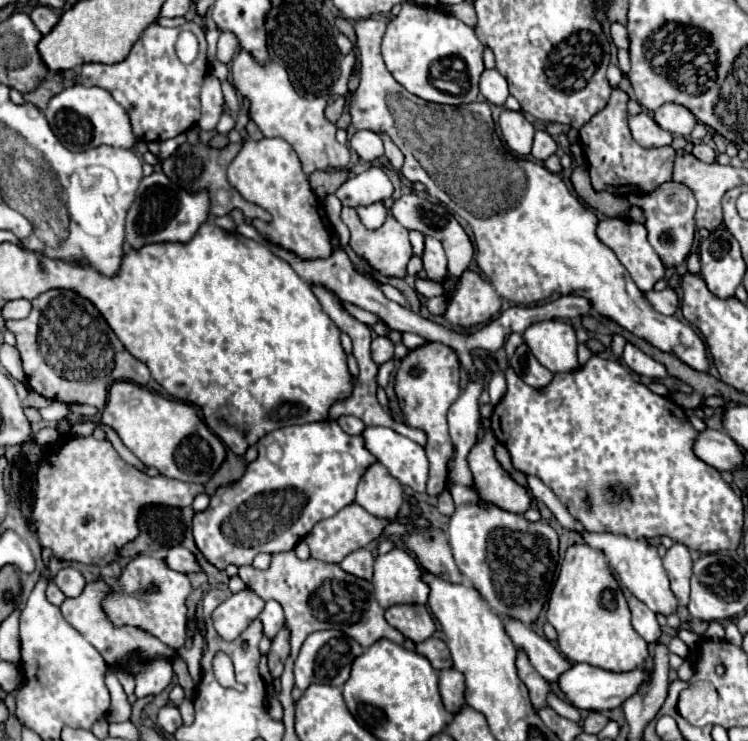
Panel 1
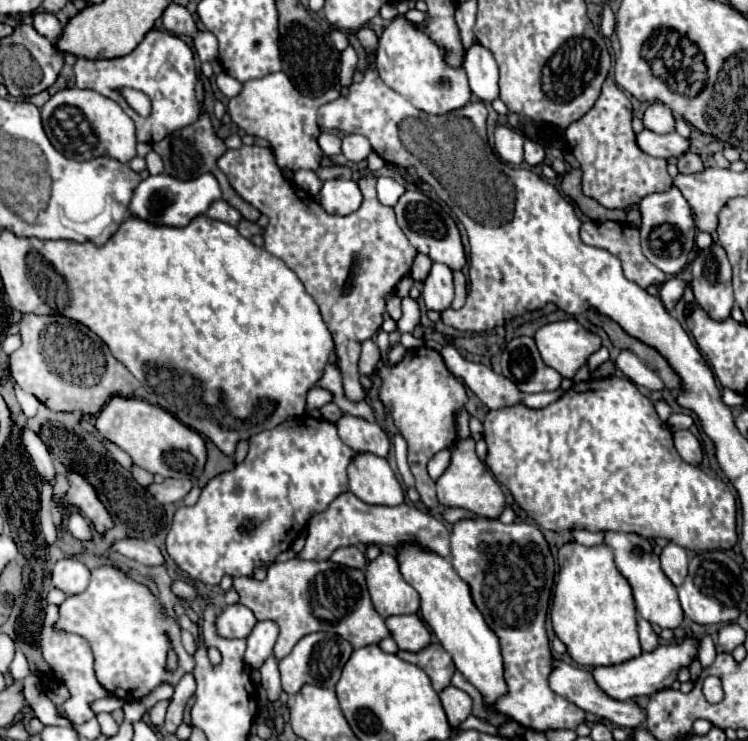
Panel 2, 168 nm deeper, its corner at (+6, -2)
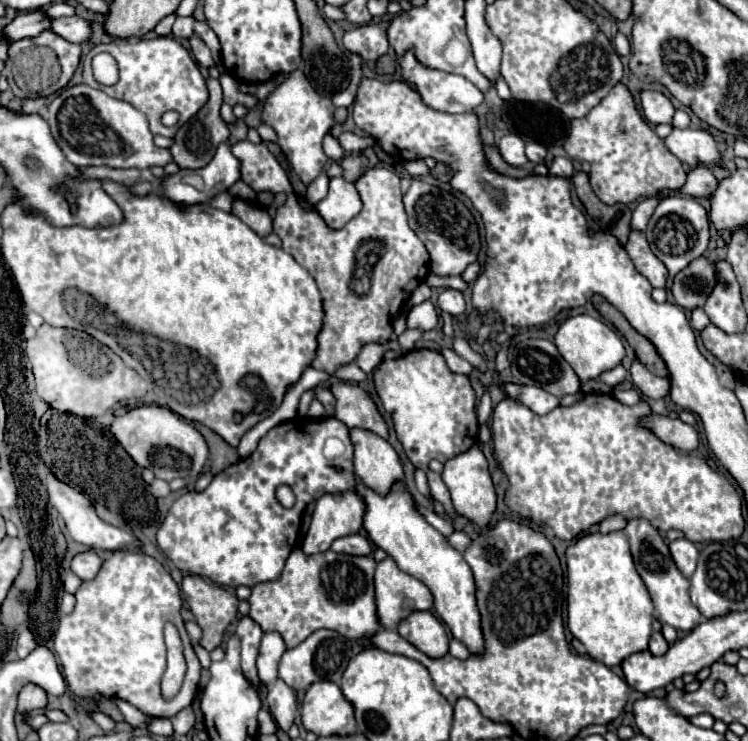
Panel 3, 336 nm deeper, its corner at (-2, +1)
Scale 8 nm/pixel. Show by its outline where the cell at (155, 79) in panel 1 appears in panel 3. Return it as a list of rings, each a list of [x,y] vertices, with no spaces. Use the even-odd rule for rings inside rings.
[[[156,37],[156,39],[148,39],[148,41],[134,41],[134,43],[132,41],[114,41],[110,45],[96,45],[84,59],[84,83],[94,89],[102,89],[104,93],[108,93],[114,99],[130,103],[132,107],[136,107],[138,111],[142,111],[148,117],[150,131],[154,135],[166,135],[166,137],[174,137],[176,131],[192,115],[196,115],[200,111],[200,107],[208,101],[206,81],[200,75],[196,61],[172,37]],[[102,51],[110,53],[118,61],[118,67],[120,67],[120,79],[112,87],[104,87],[92,77],[92,67],[90,67],[92,57]],[[166,111],[180,113],[180,121],[174,127],[164,127],[160,123],[160,117]]]

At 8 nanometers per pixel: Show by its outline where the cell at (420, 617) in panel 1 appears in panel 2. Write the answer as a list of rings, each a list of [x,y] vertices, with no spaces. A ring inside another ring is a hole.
[[[418,614],[390,616],[386,620],[386,626],[400,650],[418,652],[430,644],[430,632]]]

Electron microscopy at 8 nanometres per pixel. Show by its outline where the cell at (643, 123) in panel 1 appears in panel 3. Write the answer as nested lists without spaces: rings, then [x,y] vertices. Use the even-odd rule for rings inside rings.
[[[674,129],[666,139],[666,147],[686,165],[720,165],[724,159],[718,151],[714,137],[704,129]]]

